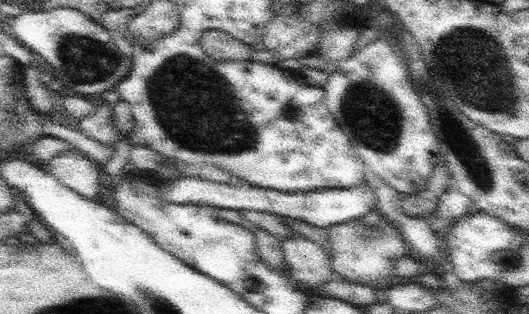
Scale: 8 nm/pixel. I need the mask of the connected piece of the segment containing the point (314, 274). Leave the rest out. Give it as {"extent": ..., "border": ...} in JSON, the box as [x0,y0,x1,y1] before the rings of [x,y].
{"extent":[281,235,336,290],"border":[[[299,235],[281,244],[286,265],[294,282],[315,290],[336,277],[331,264],[332,256],[323,246]]]}

